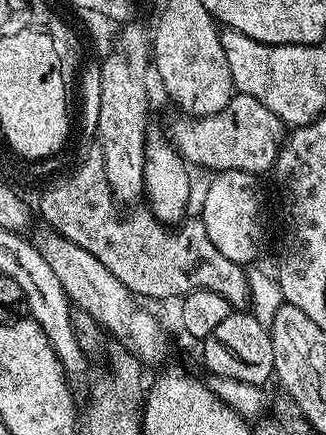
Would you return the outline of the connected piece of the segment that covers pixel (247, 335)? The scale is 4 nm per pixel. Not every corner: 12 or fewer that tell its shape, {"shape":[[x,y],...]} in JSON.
{"shape":[[249,311],[201,341],[213,375],[259,386],[274,376],[269,327]]}

